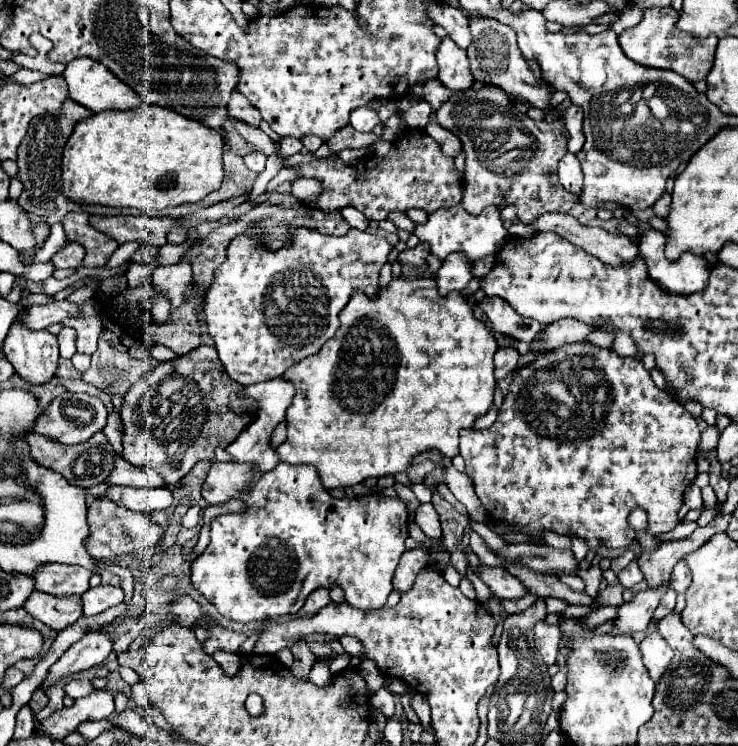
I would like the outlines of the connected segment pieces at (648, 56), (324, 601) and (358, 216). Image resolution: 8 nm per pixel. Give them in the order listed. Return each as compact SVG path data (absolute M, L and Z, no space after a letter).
M672 7L646 9L644 19L636 27L632 27L620 35L620 45L622 45L624 53L640 65L668 69L668 71L674 71L674 73L686 77L688 81L704 79L714 63L714 51L718 45L718 37L710 35L706 39L696 39L692 33L684 33L676 27L676 17L678 17L678 13Z
M316 589L316 593L312 593L312 597L308 597L308 601L304 603L302 613L318 613L324 605L328 605L332 599L328 595L326 589Z
M352 207L342 209L342 217L350 223L350 227L354 227L358 231L366 231L368 229L368 219L358 209L352 209Z

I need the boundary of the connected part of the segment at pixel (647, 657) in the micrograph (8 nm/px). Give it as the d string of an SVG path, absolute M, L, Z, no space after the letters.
M652 631L644 637L644 641L640 643L640 651L642 651L642 661L648 669L648 675L652 677L654 683L658 683L666 667L670 665L674 651L658 631Z

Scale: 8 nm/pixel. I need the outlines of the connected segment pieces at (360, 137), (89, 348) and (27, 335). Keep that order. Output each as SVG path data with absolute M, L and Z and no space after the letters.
M346 125L344 129L336 131L334 137L330 137L326 141L326 145L330 147L332 153L338 153L342 149L358 149L361 147L368 147L376 141L378 137L374 133L360 133L356 129L352 129L350 125Z
M80 317L80 319L68 319L68 325L76 329L78 333L78 351L92 355L96 351L96 341L102 333L102 321L98 317Z
M14 323L2 351L14 365L14 373L30 385L44 385L56 375L58 339L46 329L28 331Z

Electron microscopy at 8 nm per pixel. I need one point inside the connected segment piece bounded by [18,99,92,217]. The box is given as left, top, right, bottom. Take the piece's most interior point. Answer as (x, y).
(39, 156)

